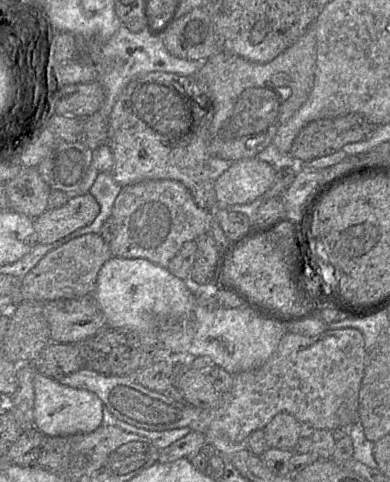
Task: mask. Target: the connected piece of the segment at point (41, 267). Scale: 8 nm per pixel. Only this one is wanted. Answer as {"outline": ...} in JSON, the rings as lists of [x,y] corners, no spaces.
{"outline":[[[89,233],[73,238],[48,252],[21,279],[22,301],[46,302],[92,294],[100,268],[111,257],[109,244],[99,234]]]}

